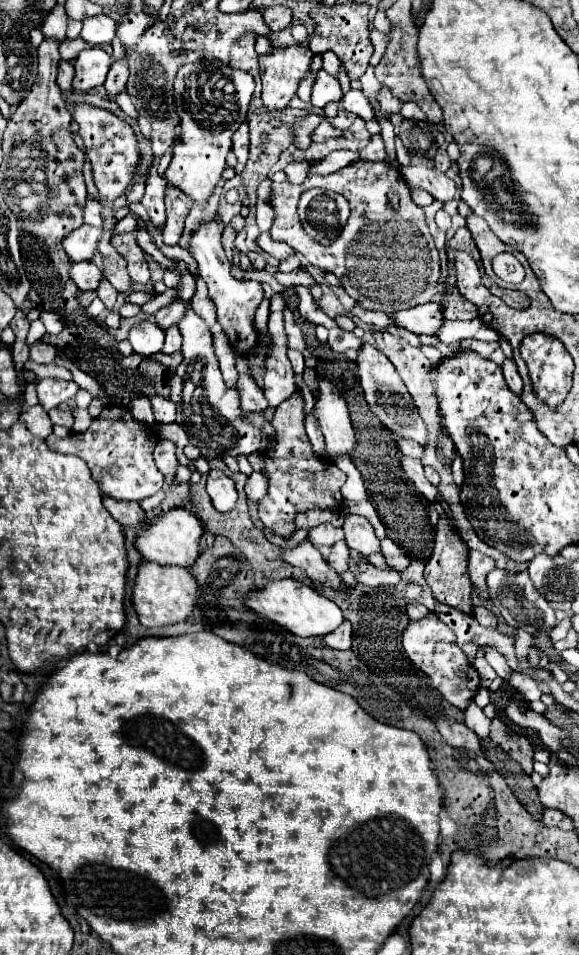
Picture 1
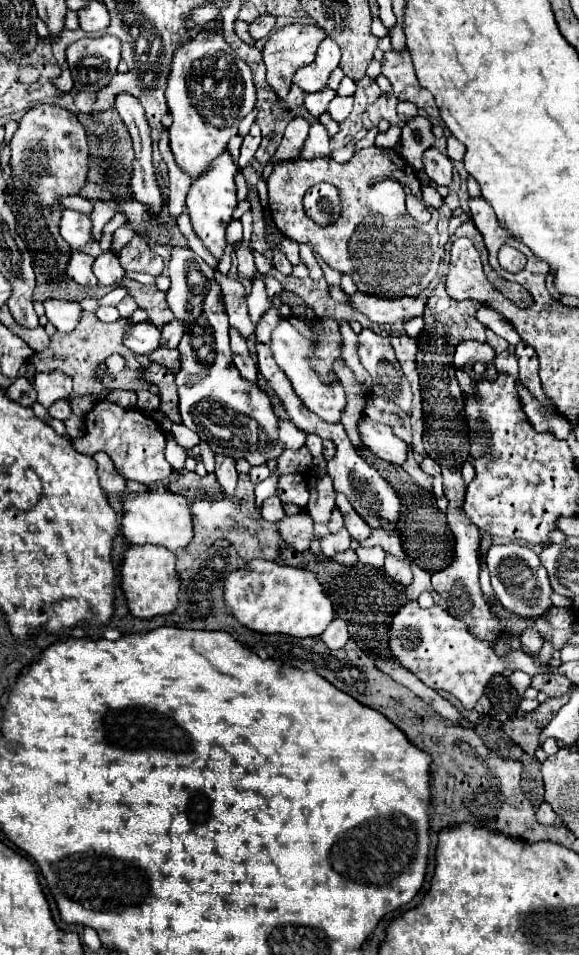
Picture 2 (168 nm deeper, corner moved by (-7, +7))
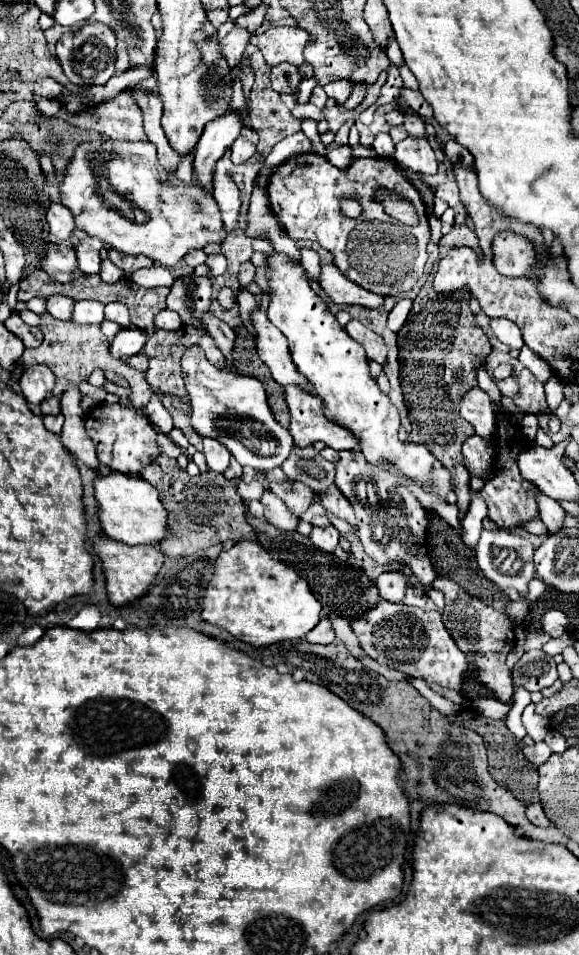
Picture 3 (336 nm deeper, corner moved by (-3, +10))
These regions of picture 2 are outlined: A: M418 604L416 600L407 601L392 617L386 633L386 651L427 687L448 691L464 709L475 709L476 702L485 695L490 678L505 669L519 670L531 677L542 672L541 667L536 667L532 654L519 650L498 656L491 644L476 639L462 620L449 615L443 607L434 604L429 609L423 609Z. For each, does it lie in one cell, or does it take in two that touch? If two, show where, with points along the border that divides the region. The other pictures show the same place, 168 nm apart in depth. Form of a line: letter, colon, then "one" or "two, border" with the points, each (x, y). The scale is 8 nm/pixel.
A: one

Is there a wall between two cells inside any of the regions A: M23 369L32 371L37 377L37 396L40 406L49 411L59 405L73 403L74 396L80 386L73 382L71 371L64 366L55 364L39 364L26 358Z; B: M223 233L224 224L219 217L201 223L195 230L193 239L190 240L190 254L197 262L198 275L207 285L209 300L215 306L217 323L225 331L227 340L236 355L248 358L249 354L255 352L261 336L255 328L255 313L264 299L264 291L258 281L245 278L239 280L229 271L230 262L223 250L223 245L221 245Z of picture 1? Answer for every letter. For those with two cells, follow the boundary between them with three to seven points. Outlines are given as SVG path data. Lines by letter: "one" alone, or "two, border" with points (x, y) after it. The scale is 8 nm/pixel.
A: two, border (38, 380), (48, 376), (68, 381), (72, 380)
B: one

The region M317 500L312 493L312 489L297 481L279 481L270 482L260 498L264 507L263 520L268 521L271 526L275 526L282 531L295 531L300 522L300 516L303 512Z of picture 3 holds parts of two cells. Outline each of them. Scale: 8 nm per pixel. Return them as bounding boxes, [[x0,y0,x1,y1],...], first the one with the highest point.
[[267,481,317,517],[259,487,300,531]]

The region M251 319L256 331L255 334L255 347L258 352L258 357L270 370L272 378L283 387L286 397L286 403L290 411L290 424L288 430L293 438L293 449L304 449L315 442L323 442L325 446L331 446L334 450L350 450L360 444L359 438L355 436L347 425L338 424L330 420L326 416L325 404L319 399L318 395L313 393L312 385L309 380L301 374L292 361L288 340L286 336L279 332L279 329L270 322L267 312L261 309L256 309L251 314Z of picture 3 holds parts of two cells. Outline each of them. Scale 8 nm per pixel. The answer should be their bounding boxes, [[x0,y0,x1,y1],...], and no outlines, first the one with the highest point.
[[251,309,313,393],[283,387,360,450]]

